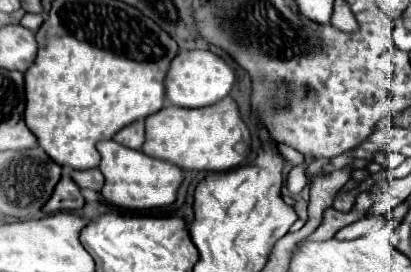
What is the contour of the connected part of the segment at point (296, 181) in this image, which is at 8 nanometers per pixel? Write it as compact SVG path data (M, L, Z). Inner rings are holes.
M306 158L304 166L297 166L292 168L286 177L286 185L292 194L299 194L307 184L307 178L304 174L305 168L308 167L308 162L312 158Z

